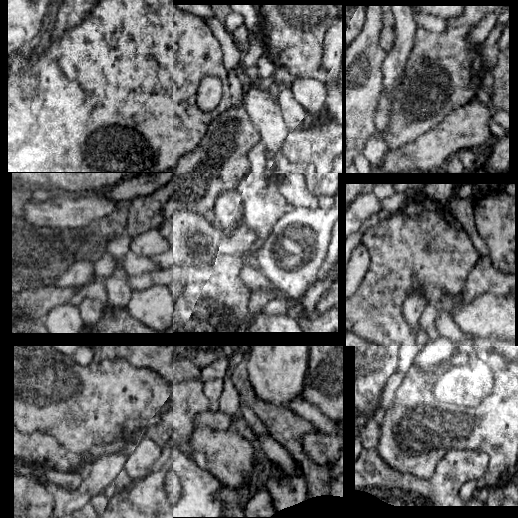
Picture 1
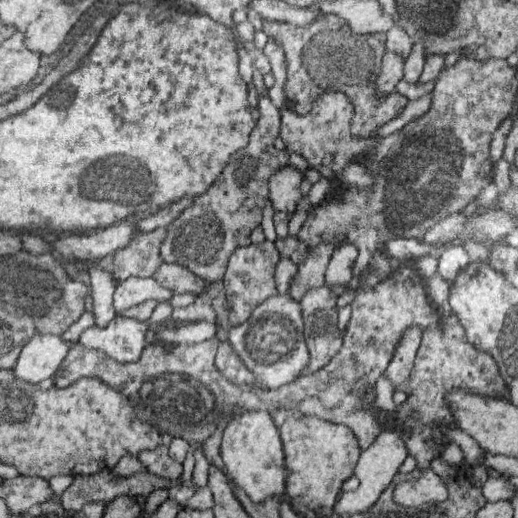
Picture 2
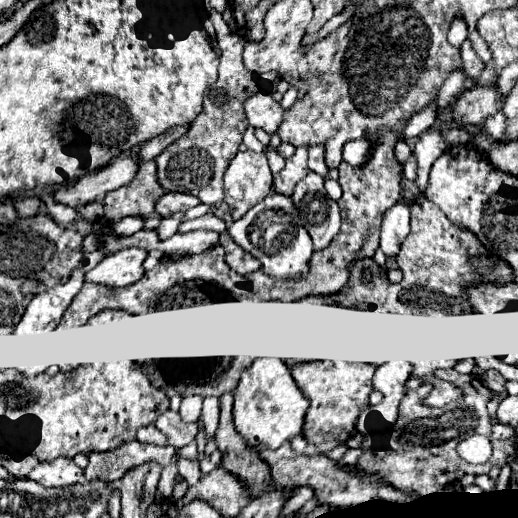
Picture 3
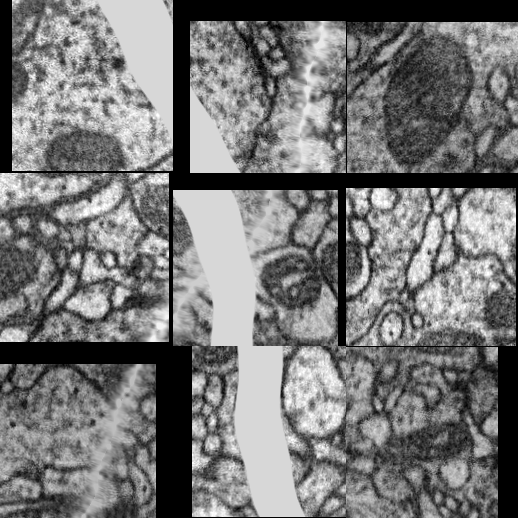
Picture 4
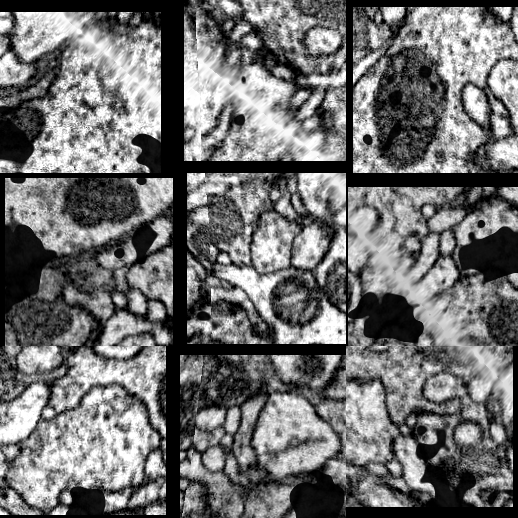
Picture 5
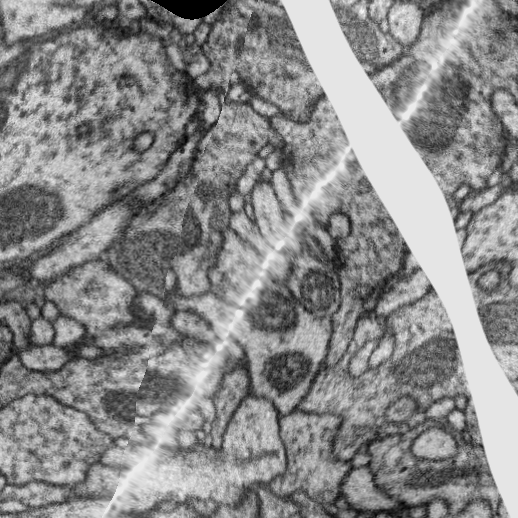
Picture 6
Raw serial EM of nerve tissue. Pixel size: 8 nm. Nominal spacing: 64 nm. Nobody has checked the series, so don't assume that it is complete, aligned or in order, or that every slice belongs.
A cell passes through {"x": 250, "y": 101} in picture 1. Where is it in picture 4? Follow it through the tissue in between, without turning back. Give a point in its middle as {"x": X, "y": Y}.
{"x": 315, "y": 151}

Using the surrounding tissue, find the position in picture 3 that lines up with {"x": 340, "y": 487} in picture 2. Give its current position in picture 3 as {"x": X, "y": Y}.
{"x": 355, "y": 407}

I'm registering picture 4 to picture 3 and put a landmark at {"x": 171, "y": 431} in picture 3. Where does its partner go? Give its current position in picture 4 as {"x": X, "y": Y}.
{"x": 134, "y": 432}

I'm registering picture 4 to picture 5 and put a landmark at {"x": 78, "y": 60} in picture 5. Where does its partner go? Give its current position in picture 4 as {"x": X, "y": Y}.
{"x": 58, "y": 9}

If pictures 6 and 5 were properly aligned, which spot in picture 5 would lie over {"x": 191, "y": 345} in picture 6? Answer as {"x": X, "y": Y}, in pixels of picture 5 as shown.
{"x": 242, "y": 316}

